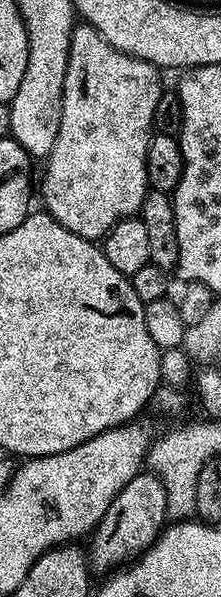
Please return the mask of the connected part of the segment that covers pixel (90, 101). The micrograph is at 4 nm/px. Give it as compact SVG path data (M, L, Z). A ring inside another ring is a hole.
M90 25L76 26L71 33L71 44L69 45L69 65L65 69L65 89L63 90L63 112L61 113L61 125L57 129L57 137L55 144L51 150L51 154L46 156L47 172L43 175L43 203L48 215L52 215L61 225L65 225L65 229L69 229L69 233L77 233L77 237L85 237L92 241L102 240L103 236L113 229L113 225L117 225L117 221L122 219L130 219L138 216L139 210L143 207L143 202L149 190L147 185L147 154L149 153L149 145L151 137L155 131L155 114L157 113L157 101L163 95L165 84L159 80L161 75L160 68L153 66L149 61L138 59L132 55L121 53L117 49L113 49L113 45L109 45L109 41L105 41L105 37L101 37L97 33L97 29Z

